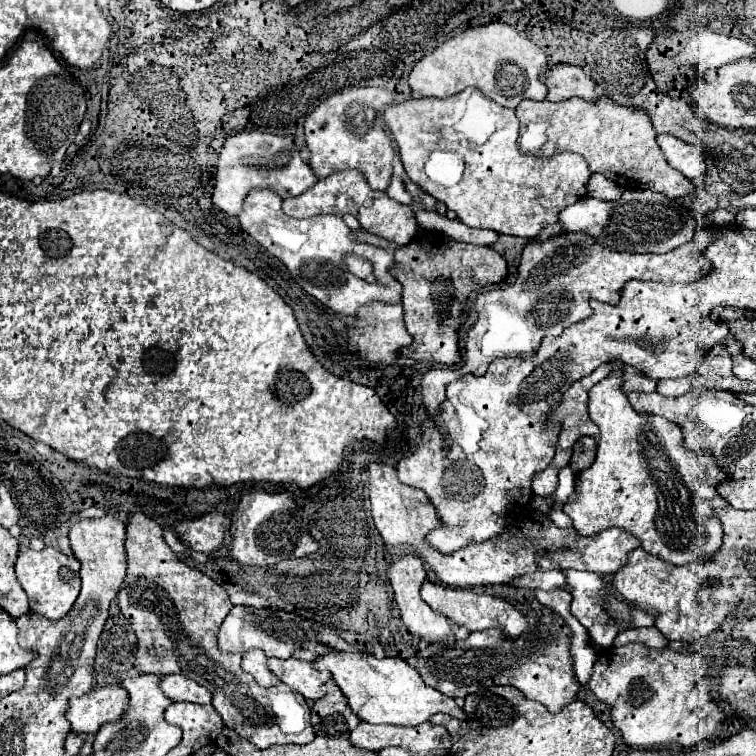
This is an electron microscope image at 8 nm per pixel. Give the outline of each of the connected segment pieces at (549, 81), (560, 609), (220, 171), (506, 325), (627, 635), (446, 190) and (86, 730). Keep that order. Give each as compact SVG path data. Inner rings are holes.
M554 64L548 66L542 74L542 82L548 86L546 100L558 102L568 98L584 98L584 100L596 100L598 94L594 90L592 78L584 72L584 68L574 64Z
M538 590L538 592L536 592L536 598L538 598L544 606L548 606L548 608L556 610L558 614L562 614L562 618L564 618L570 626L576 626L576 624L578 624L576 618L572 616L572 612L570 612L572 594L570 594L568 590L550 590L550 592Z
M258 130L240 132L234 136L228 136L220 148L220 154L216 160L212 200L222 212L236 216L240 212L240 204L244 202L244 194L248 194L248 190L252 188L270 188L286 200L312 188L316 182L318 182L316 174L300 158L300 150L292 140L278 134L258 132Z
M700 226L694 234L694 240L688 244L682 244L666 254L628 254L628 252L616 252L610 250L602 244L598 244L592 236L584 232L562 232L554 238L548 240L532 240L526 244L522 252L522 262L518 266L518 280L512 286L500 288L500 290L488 290L482 292L474 300L474 308L478 310L478 322L468 330L466 334L466 358L460 368L436 368L424 374L422 380L422 398L426 404L428 414L438 422L442 430L442 422L438 418L438 406L446 398L446 384L462 378L464 374L474 374L482 376L490 362L494 362L500 356L530 356L538 348L540 340L548 334L558 336L562 334L568 326L576 324L578 320L584 320L592 314L590 300L606 302L606 304L618 304L620 302L620 292L624 288L624 282L628 280L668 280L668 282L682 282L682 280L700 280L704 274L710 274L712 264L706 260L704 250L708 244L718 240L720 228L704 228Z
M652 626L652 628L634 628L634 630L626 630L626 632L620 632L612 646L624 646L624 644L630 644L630 642L642 642L646 646L652 646L652 648L666 648L668 640Z
M476 88L462 90L460 94L454 94L454 96L444 98L444 100L440 100L440 98L410 98L410 100L404 100L404 102L390 104L384 110L384 120L386 120L390 132L396 138L396 144L400 148L400 158L402 158L402 164L404 164L404 170L406 170L408 178L412 182L416 182L418 186L422 186L436 200L442 200L446 204L446 208L454 210L458 214L458 218L470 228L490 228L490 230L496 230L498 234L510 234L510 236L520 236L520 238L530 240L530 238L536 238L544 226L558 222L558 214L566 206L570 206L570 204L574 204L574 202L578 202L580 198L586 196L586 182L588 182L592 172L588 172L588 164L584 162L584 158L580 158L580 154L564 152L564 154L556 154L554 158L536 158L536 156L530 156L530 154L522 154L518 144L516 144L516 140L518 140L518 118L514 114L514 110L492 102L490 98L480 94L480 90L476 90Z
M106 686L72 698L66 718L76 734L96 734L102 724L120 720L126 708L128 692L122 686Z

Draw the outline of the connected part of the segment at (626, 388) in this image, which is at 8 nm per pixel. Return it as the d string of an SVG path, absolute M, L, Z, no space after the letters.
M624 366L622 379L624 380L622 390L627 394L656 391L657 380L639 374L632 366Z

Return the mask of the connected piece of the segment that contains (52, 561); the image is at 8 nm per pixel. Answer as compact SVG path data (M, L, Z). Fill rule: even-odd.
M46 546L40 552L34 552L34 550L20 552L18 562L16 562L16 574L22 584L22 590L28 596L30 610L50 620L58 620L64 614L68 614L72 604L76 602L78 592L80 592L78 570L80 570L80 562L74 556L68 556L50 546Z

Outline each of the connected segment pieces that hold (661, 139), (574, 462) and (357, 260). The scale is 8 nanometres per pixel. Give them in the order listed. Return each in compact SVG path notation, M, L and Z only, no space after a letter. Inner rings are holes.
M658 134L656 142L662 148L668 164L680 170L686 178L700 180L706 174L706 158L700 146L682 142L672 134Z
M582 436L574 444L574 452L572 452L572 460L570 460L572 470L574 472L582 472L588 466L592 466L594 454L596 454L596 440L592 436Z
M347 255L345 263L348 270L352 272L352 274L356 274L358 278L362 278L362 280L366 280L366 282L376 282L370 262L355 255Z

